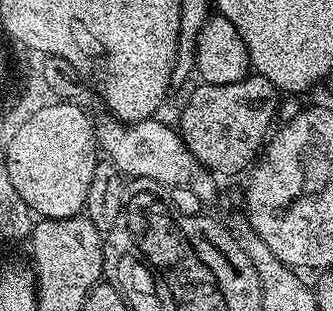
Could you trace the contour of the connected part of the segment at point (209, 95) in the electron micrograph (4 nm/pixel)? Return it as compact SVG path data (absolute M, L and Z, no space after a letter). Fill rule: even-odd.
M249 74L238 82L229 84L201 83L199 87L191 89L192 97L186 103L186 108L182 110L178 125L180 136L202 167L221 177L223 177L222 175L236 176L244 167L247 169L257 159L258 153L269 139L270 129L273 127L272 119L275 118L276 111L280 108L282 93L279 88L274 86L274 82L270 82L265 76L255 74Z

